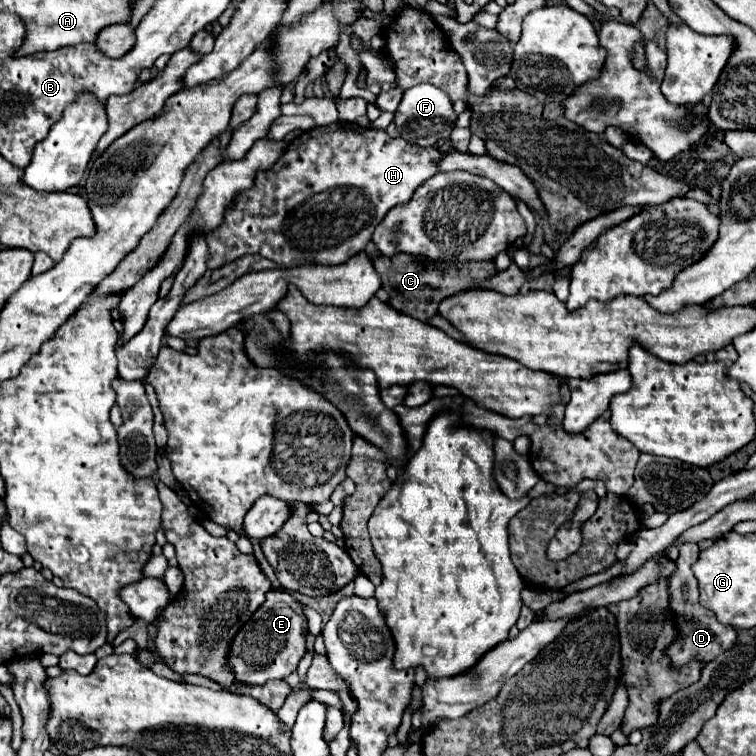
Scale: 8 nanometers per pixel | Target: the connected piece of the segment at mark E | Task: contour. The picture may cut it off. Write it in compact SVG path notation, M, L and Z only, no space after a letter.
M271 589L265 597L265 603L251 615L251 619L241 627L241 631L231 641L227 663L233 671L235 681L243 681L243 683L235 683L231 691L251 695L257 701L265 703L269 709L279 711L291 687L285 681L271 681L271 679L287 679L297 669L297 663L307 653L305 647L307 631L309 631L307 617L303 613L301 603L289 591Z

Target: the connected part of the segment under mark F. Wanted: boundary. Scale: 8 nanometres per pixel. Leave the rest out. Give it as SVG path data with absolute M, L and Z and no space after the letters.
M415 85L403 93L403 99L395 111L393 123L401 131L401 137L419 147L435 147L439 139L447 139L455 127L457 115L453 113L451 99L433 85Z

